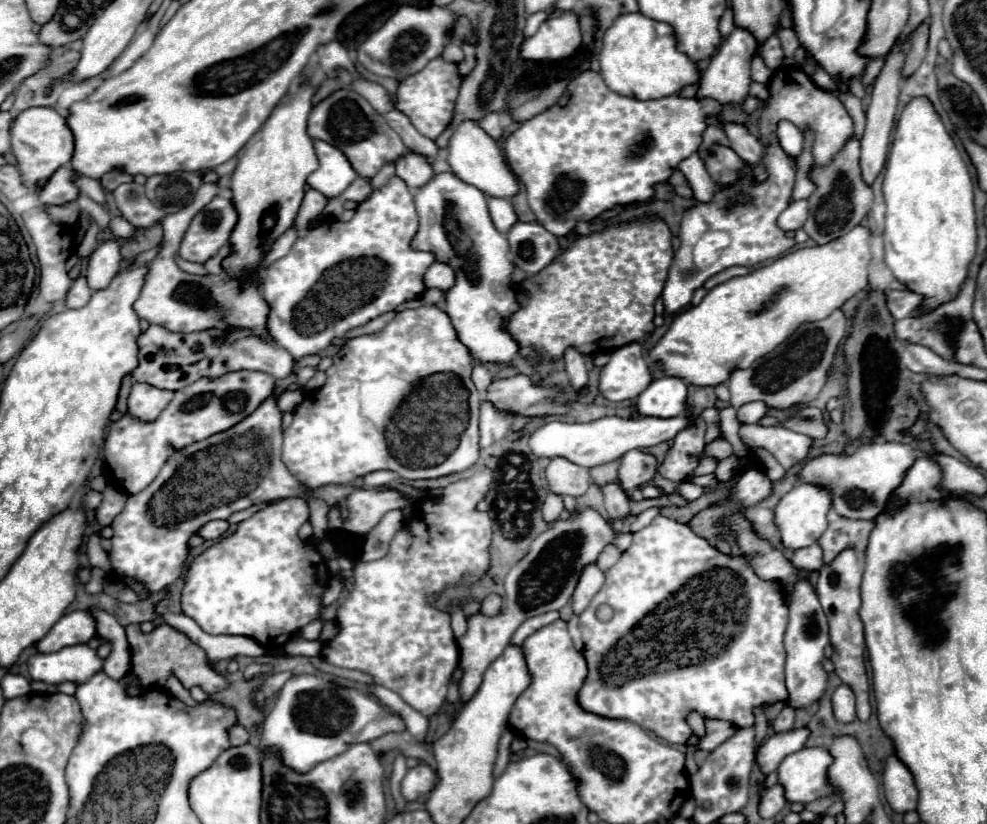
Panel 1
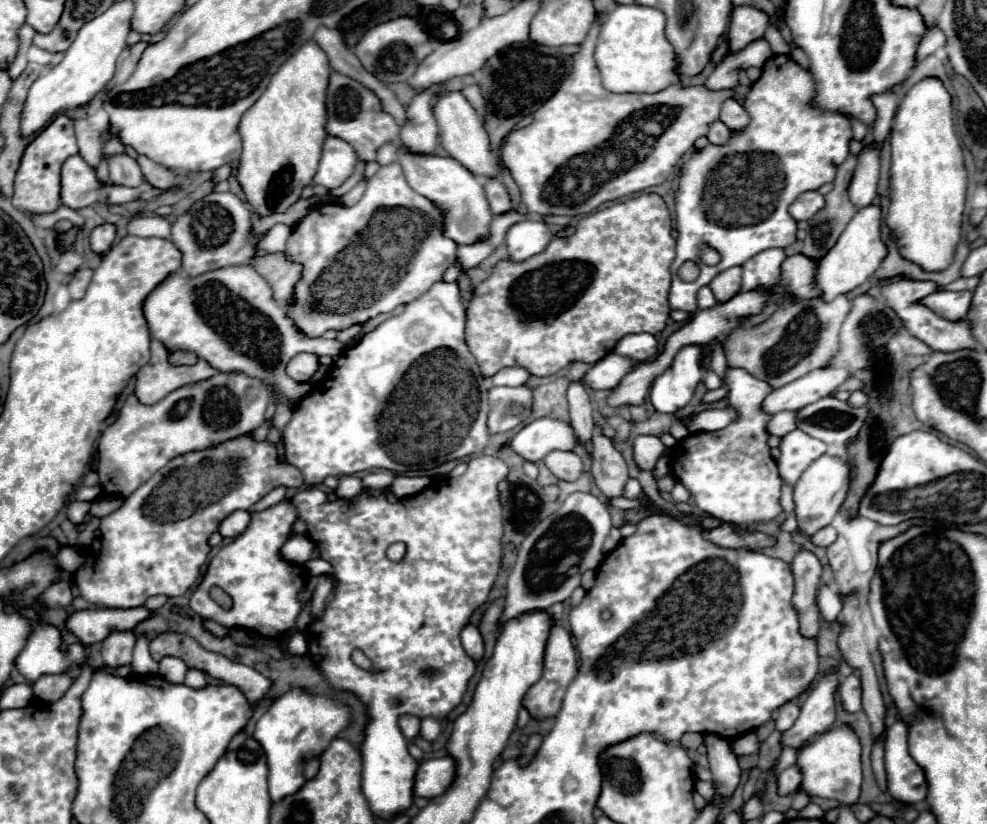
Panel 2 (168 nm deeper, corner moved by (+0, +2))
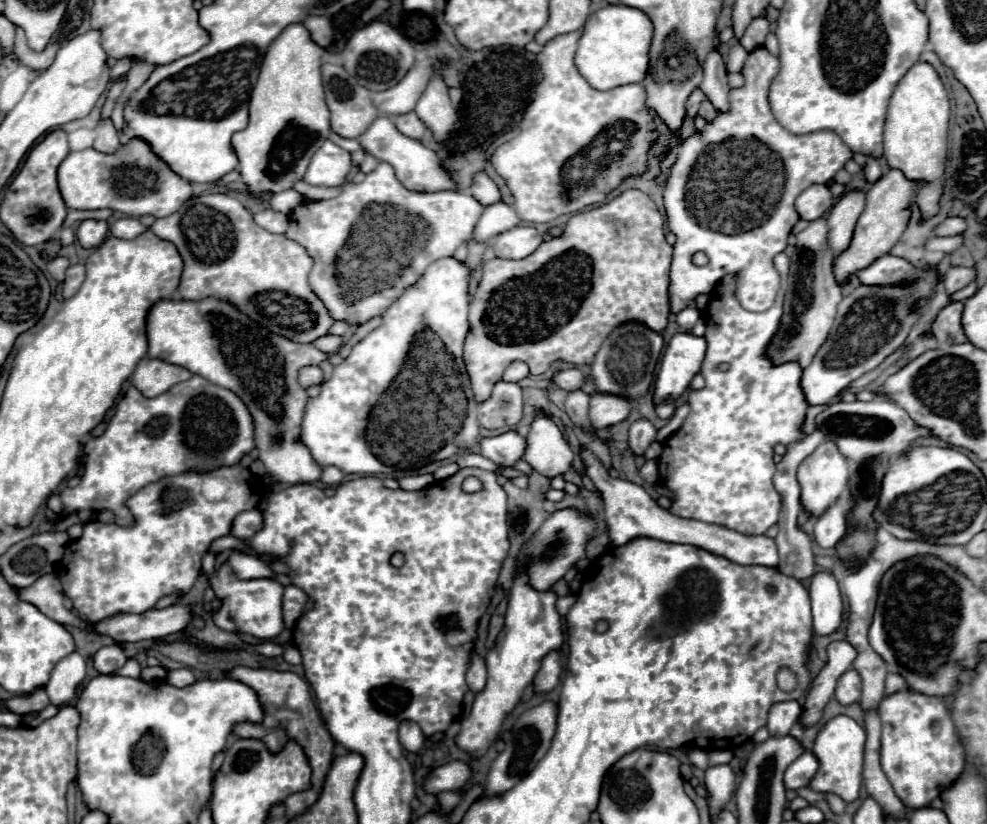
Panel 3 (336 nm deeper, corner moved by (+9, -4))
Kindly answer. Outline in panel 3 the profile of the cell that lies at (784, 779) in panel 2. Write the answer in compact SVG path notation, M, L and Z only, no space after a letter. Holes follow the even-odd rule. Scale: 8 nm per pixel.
M804 751L788 769L784 775L786 789L800 789L806 787L812 777L818 771L818 757L812 751Z

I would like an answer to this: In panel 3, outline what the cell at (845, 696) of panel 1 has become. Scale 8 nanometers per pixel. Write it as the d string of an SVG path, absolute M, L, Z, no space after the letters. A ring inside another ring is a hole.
M848 669L838 679L838 685L836 685L836 691L834 691L834 699L840 701L842 705L850 705L850 703L856 703L860 699L860 691L862 691L862 679L860 679L858 671L856 669Z

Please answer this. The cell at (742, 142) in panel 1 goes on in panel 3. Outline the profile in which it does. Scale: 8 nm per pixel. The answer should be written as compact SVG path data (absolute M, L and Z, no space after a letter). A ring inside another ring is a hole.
M712 49L706 57L704 63L704 79L700 83L700 89L704 91L704 95L712 101L712 105L718 111L726 111L728 107L728 83L726 83L726 65L722 61L722 55L718 49Z

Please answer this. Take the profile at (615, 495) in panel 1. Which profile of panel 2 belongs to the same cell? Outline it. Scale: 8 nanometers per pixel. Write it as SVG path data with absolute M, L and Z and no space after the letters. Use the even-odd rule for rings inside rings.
M599 427L593 429L593 445L591 445L591 459L593 459L593 479L601 493L607 499L623 497L625 483L629 479L627 463L621 453L611 445L611 441L601 433Z

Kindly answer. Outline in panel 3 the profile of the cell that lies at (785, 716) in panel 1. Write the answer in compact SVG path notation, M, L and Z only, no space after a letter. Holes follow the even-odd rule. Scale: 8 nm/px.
M784 701L784 703L774 703L768 711L768 731L770 735L786 735L794 721L800 717L802 707L798 701Z

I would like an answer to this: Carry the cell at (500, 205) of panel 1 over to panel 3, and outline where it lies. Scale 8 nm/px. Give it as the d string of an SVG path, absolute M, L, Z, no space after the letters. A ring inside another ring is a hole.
M478 171L472 179L472 185L470 185L470 193L482 203L482 205L490 205L490 203L496 203L500 201L500 191L496 187L496 183L484 173L484 171Z

